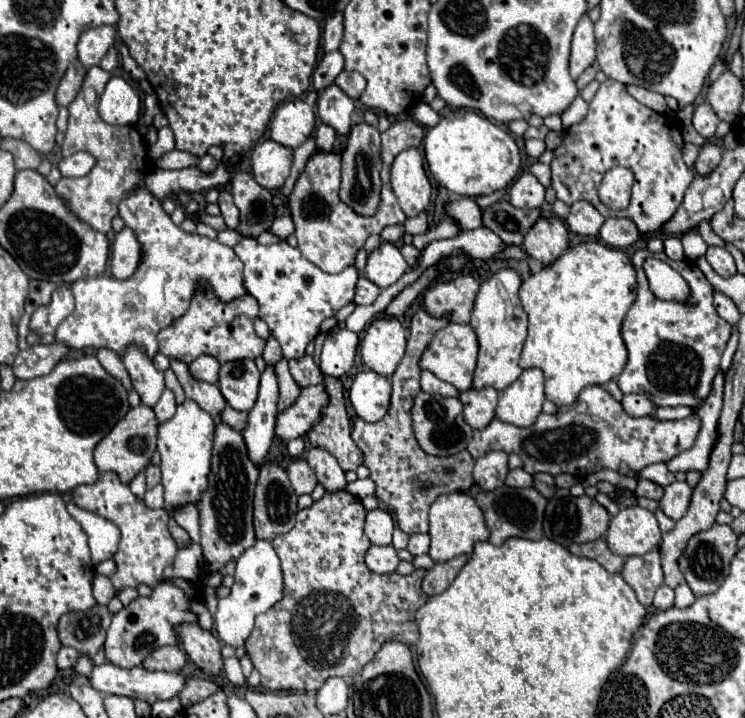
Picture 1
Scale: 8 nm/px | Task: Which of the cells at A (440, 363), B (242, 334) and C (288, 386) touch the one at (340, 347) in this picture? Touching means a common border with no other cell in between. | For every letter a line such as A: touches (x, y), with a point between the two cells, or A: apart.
A: apart
B: apart
C: apart

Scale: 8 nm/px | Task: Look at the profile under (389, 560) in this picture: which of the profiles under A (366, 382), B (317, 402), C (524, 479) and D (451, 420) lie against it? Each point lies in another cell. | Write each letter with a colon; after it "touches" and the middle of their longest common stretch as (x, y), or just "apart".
A: apart
B: apart
C: apart
D: apart

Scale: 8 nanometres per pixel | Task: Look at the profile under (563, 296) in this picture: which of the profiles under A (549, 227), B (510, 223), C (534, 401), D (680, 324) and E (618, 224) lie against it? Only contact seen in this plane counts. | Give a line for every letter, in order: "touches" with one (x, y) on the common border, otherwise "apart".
A: touches (557, 258)
B: apart
C: touches (543, 375)
D: touches (626, 313)
E: touches (610, 245)

